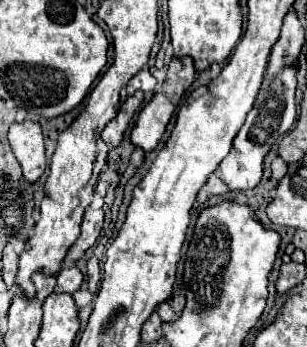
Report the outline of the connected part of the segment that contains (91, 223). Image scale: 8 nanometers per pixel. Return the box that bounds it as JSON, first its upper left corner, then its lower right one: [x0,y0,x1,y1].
[67,207,105,261]

